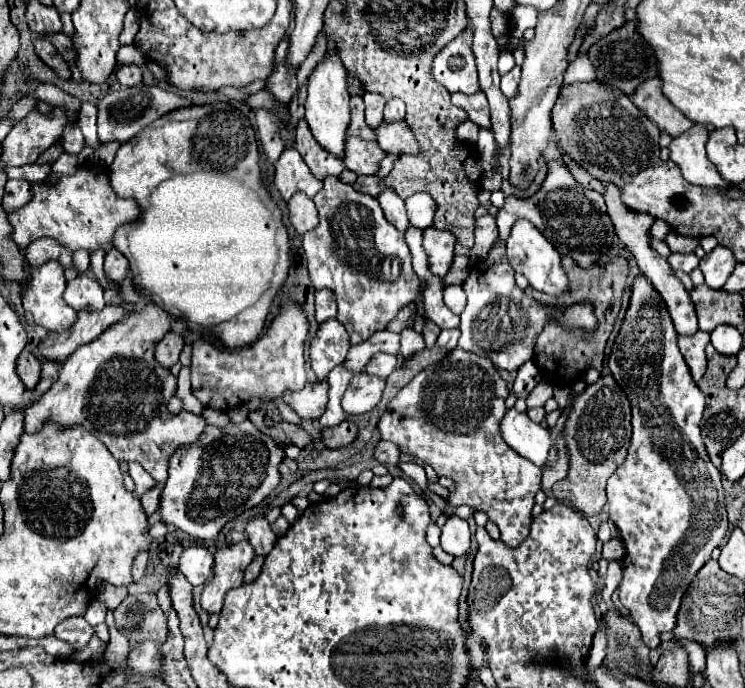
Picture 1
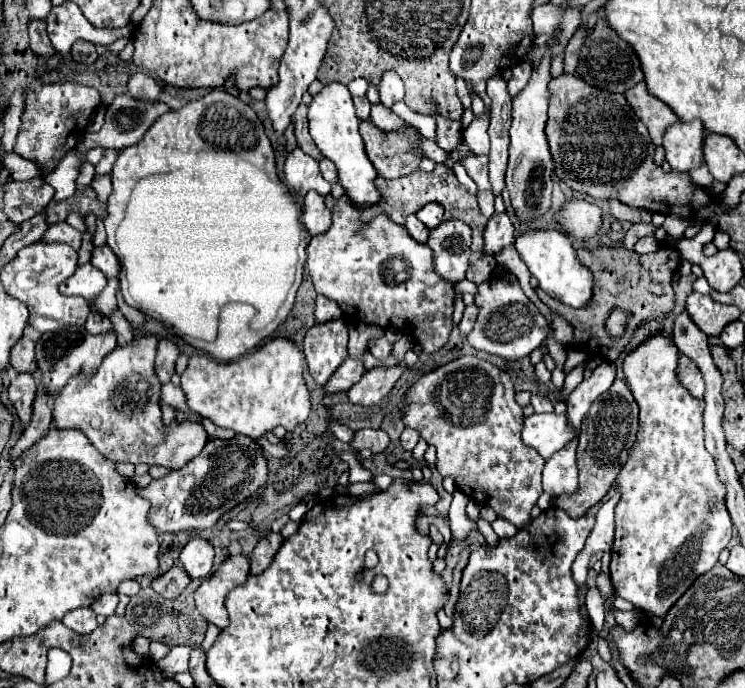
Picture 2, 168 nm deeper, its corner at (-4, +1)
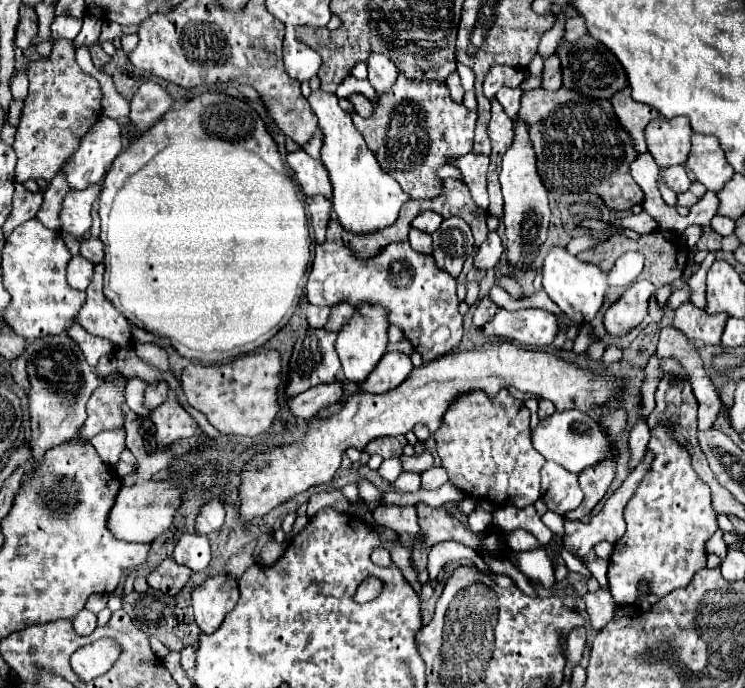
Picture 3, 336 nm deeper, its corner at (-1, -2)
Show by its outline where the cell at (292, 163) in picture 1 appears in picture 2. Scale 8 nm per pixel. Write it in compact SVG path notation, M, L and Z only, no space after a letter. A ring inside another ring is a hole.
M299 146L289 152L285 160L285 180L287 186L299 196L305 196L309 190L315 190L321 196L327 196L331 192L331 184L323 180L317 160L307 156Z

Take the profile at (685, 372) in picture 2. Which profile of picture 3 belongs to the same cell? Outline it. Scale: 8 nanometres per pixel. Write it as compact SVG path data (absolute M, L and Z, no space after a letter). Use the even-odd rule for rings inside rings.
M664 377L658 385L658 391L656 391L656 409L652 411L652 415L648 417L648 425L654 427L658 421L670 421L674 425L674 437L688 447L690 455L692 455L692 467L694 471L702 477L702 481L706 481L710 485L710 489L714 491L714 499L718 499L718 489L724 489L718 479L714 479L714 473L710 471L710 465L706 463L706 455L704 451L698 447L698 429L696 429L696 409L698 409L698 403L694 399L694 393L692 393L692 387L690 387L690 381L686 379L678 379L678 377Z

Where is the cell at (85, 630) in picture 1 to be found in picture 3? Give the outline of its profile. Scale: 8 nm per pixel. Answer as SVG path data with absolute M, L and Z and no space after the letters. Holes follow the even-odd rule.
M82 609L74 619L72 619L72 625L74 625L74 631L78 635L90 635L94 629L96 629L96 615L88 609Z

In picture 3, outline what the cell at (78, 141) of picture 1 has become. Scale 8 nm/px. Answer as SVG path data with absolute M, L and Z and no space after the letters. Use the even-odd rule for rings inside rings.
M100 117L94 127L82 137L80 147L64 165L70 189L86 189L88 185L98 183L120 151L122 135L118 121Z

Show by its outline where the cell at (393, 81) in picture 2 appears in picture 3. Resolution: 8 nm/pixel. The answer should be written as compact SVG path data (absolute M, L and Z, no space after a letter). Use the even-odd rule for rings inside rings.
M372 53L368 57L368 81L378 93L390 91L390 85L394 85L396 77L398 77L398 69L386 55Z

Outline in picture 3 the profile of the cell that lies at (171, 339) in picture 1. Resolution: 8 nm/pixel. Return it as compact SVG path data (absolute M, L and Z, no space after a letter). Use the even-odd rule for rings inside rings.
M158 381L158 383L150 383L146 387L146 405L150 409L156 409L168 395L168 383L166 381Z

